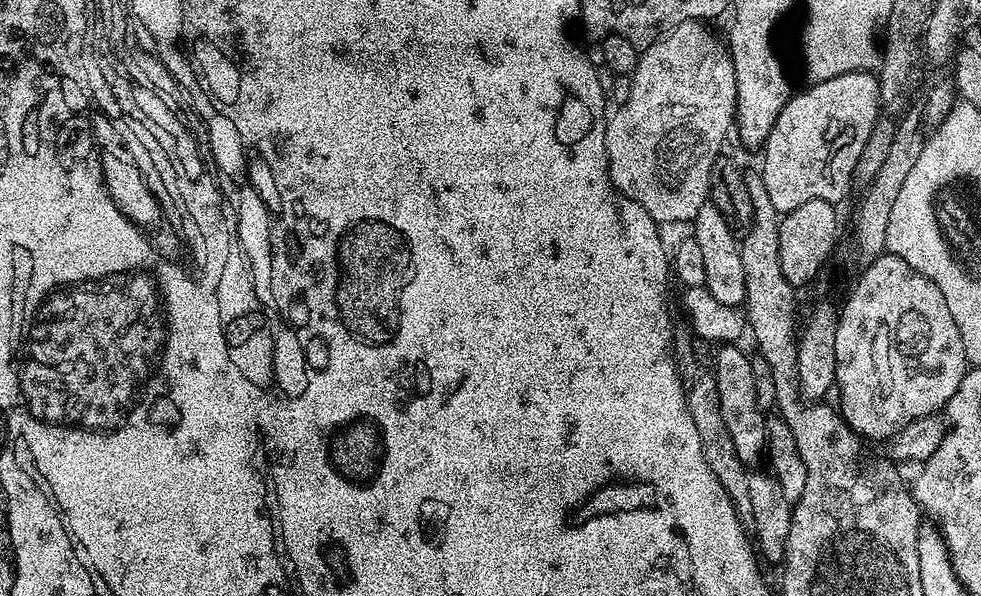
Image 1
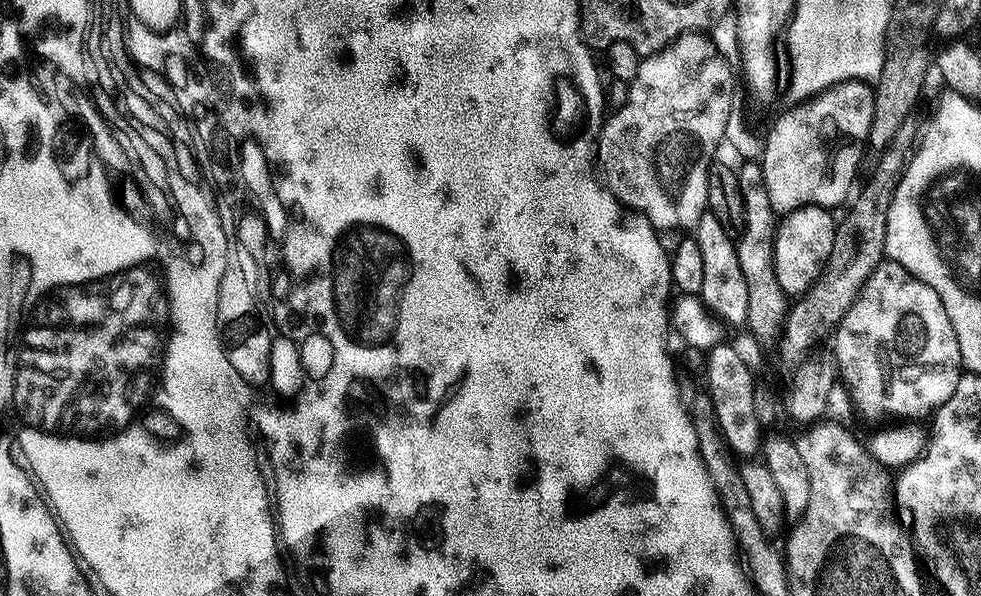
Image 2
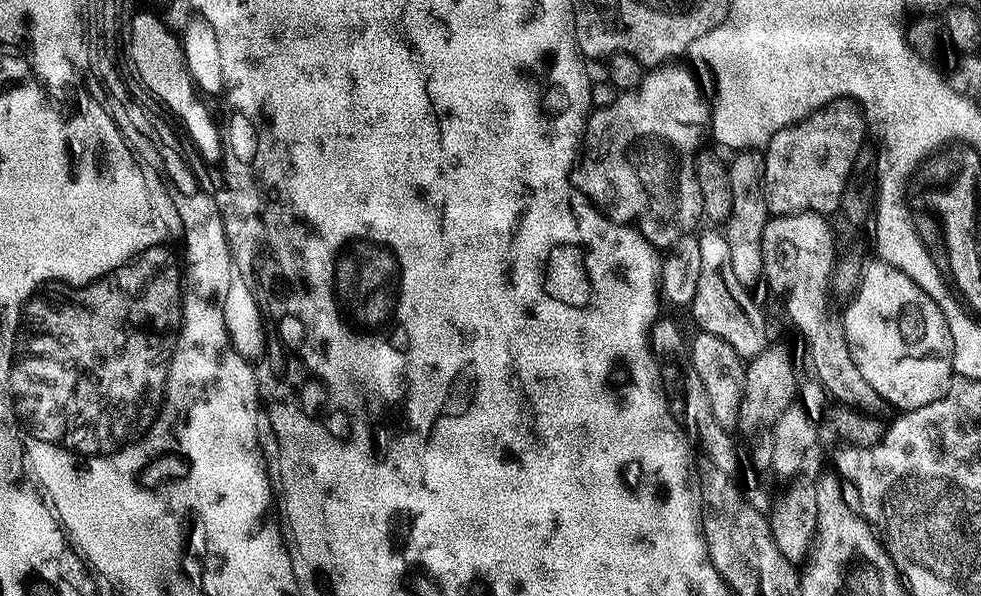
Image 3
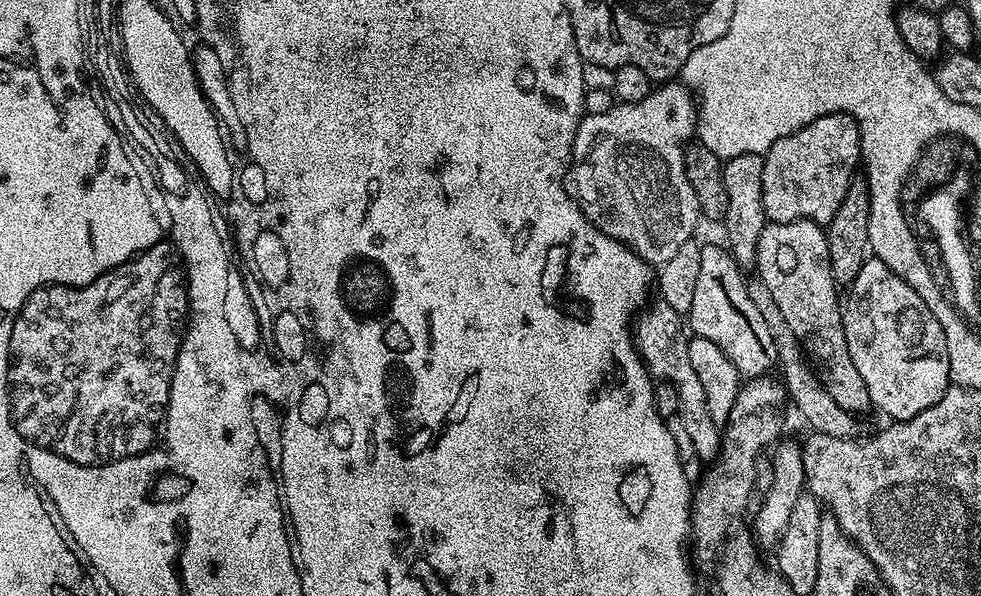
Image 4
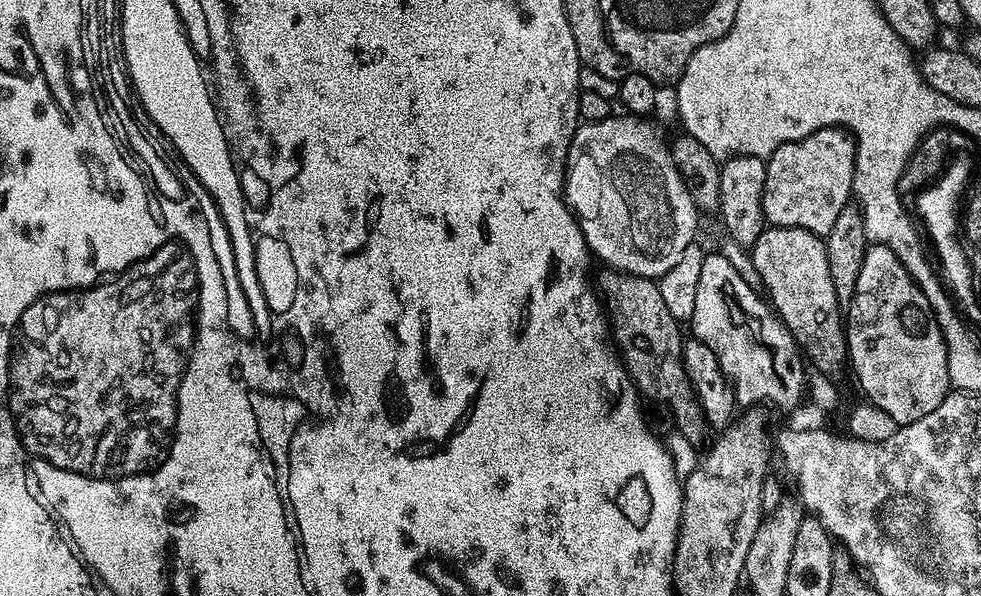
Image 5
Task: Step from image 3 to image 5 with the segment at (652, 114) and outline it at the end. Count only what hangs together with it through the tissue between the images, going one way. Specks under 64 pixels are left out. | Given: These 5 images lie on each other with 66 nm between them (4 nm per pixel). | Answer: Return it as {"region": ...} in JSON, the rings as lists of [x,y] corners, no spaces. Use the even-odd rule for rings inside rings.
{"region":[[[613,114],[607,116],[602,122],[581,123],[576,129],[572,145],[568,151],[568,162],[566,165],[566,175],[564,177],[563,195],[566,197],[566,203],[572,209],[575,217],[580,222],[580,229],[584,235],[584,240],[588,244],[588,251],[593,257],[605,260],[609,269],[618,272],[628,272],[631,276],[644,276],[648,280],[656,280],[664,276],[670,266],[682,258],[682,250],[690,246],[697,239],[696,237],[696,219],[698,213],[678,170],[672,161],[669,141],[660,137],[660,132],[651,124],[651,119],[633,116],[631,114]]]}

